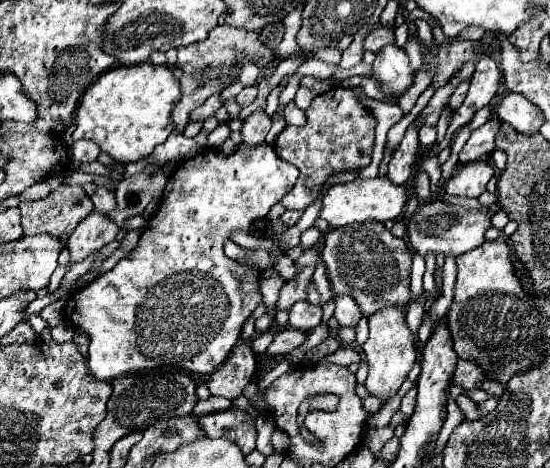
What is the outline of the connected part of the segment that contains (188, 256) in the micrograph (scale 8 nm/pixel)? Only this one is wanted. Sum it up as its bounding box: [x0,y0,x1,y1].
[65,144,299,382]

